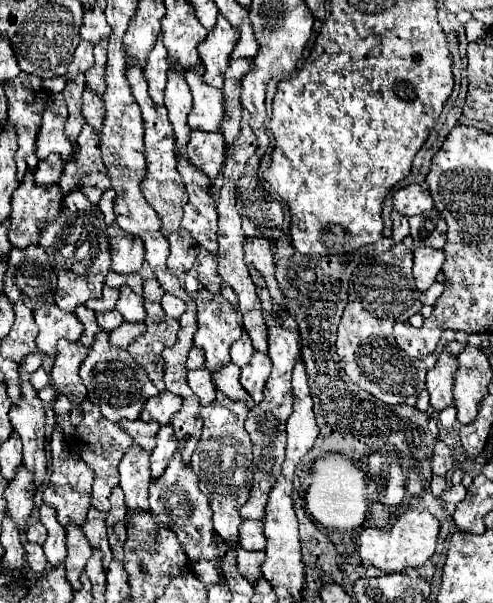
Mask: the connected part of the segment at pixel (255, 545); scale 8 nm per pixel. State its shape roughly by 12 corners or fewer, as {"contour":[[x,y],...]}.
{"contour":[[243,520],[239,546],[263,550],[263,520]]}

